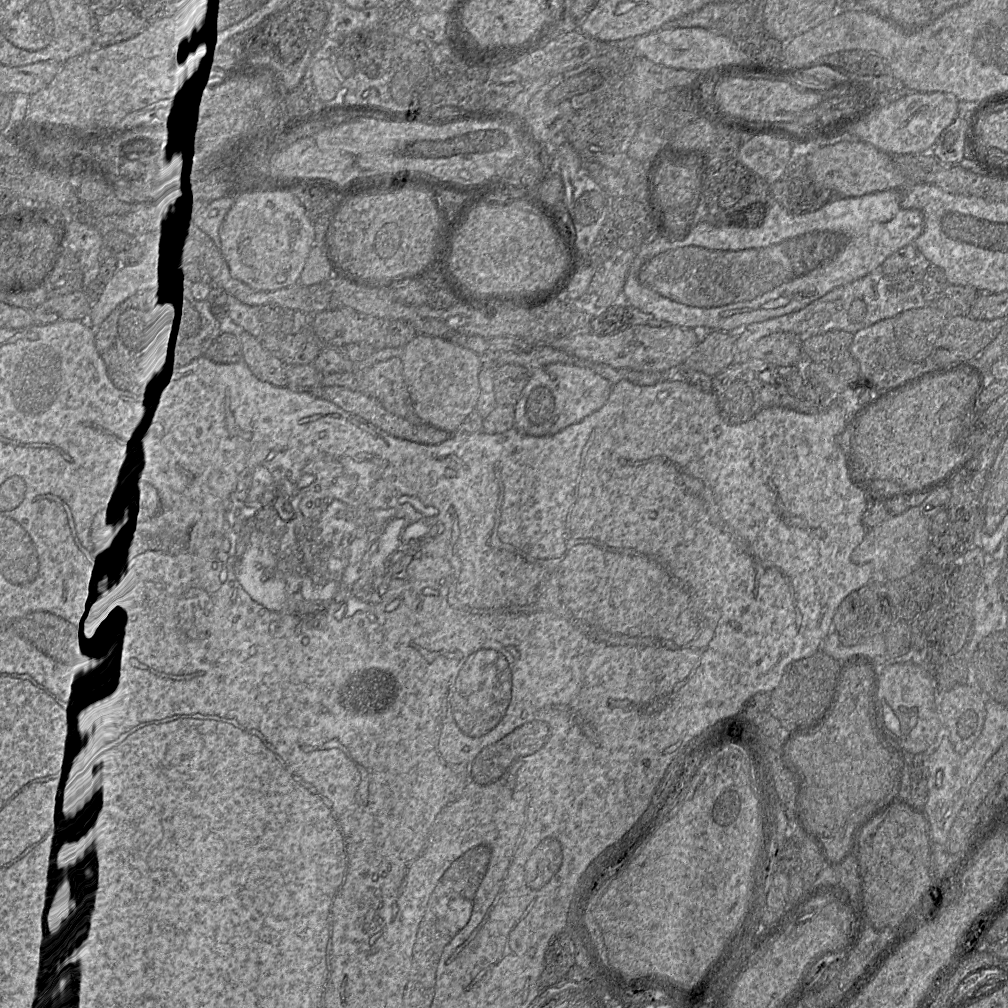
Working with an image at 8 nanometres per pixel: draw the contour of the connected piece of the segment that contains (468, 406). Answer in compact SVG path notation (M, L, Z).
M416 335L400 354L403 377L414 410L420 420L449 433L454 433L464 419L476 408L480 396L480 356L435 336Z

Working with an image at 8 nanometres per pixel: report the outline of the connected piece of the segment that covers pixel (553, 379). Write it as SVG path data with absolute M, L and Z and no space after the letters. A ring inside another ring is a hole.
M551 363L531 373L515 404L514 427L531 436L555 434L600 409L613 384L592 369L565 363Z

